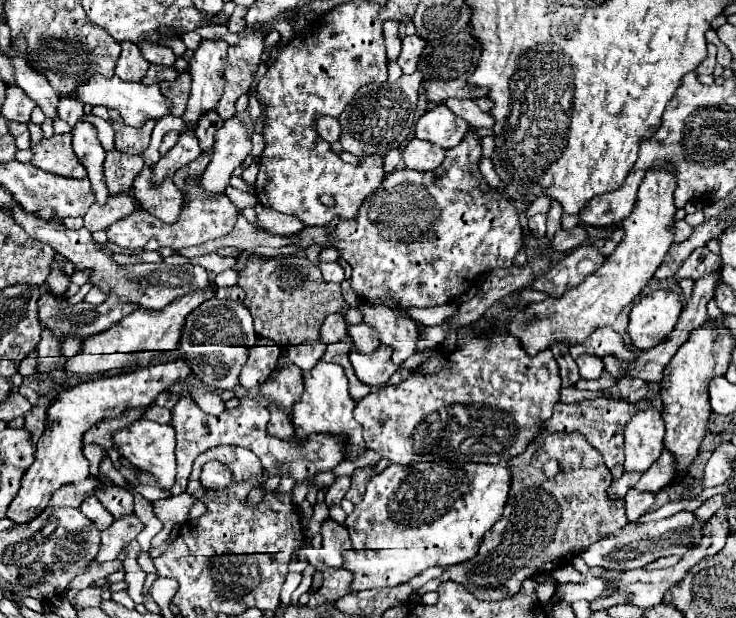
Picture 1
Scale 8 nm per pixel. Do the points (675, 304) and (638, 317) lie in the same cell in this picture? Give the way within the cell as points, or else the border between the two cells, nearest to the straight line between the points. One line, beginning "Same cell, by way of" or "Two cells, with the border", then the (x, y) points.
Same cell, by way of (656, 312)

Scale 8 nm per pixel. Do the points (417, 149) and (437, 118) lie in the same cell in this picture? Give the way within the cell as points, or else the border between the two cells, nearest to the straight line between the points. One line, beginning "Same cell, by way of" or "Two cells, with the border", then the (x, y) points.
Two cells, with the border (413, 136), (415, 138), (418, 138), (419, 140), (424, 140), (425, 142), (430, 142), (431, 144), (442, 146), (446, 151)

